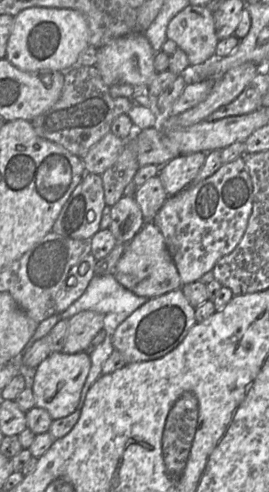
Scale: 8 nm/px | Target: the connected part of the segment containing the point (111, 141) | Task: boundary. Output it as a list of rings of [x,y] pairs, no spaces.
[[[111,132],[107,133],[82,158],[86,173],[102,175],[116,162],[125,141]]]

